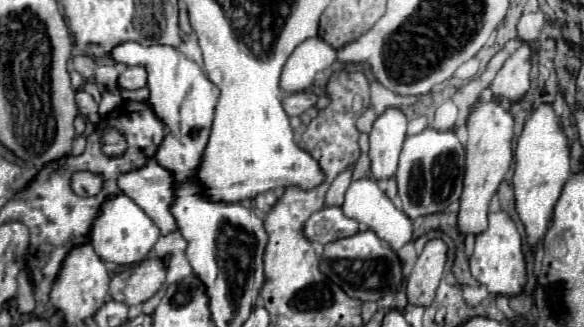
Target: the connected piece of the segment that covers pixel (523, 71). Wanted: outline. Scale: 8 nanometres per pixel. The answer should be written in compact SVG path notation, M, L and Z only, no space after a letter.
M525 44L517 48L517 52L505 62L505 66L497 72L491 82L491 92L495 100L519 102L529 90L529 70L531 70L531 54L527 54Z

